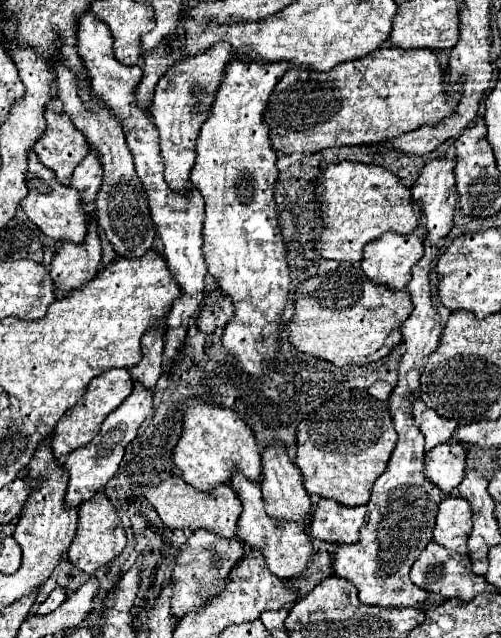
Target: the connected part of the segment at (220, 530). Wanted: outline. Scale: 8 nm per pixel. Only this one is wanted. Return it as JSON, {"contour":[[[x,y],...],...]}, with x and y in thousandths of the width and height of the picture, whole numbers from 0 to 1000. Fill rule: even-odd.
{"contour":[[[335,748],[323,760],[291,766],[287,776],[307,792],[319,813],[327,817],[327,823],[339,829],[383,829],[383,832],[411,829],[411,832],[423,832],[451,845],[471,842],[483,788],[459,760],[439,760],[423,770],[403,773],[403,770],[391,770],[387,763],[379,763],[375,757],[367,757],[367,751],[359,751],[359,748]]]}

